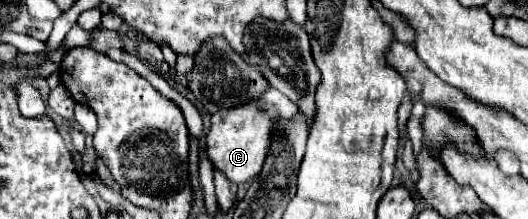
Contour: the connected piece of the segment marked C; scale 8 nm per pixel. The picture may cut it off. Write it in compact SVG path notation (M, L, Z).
M268 89L268 93L260 101L214 113L210 119L210 129L206 131L206 157L210 159L214 171L220 171L228 181L236 185L256 177L262 169L274 123L278 121L278 117L290 119L294 113L294 103L276 89Z

